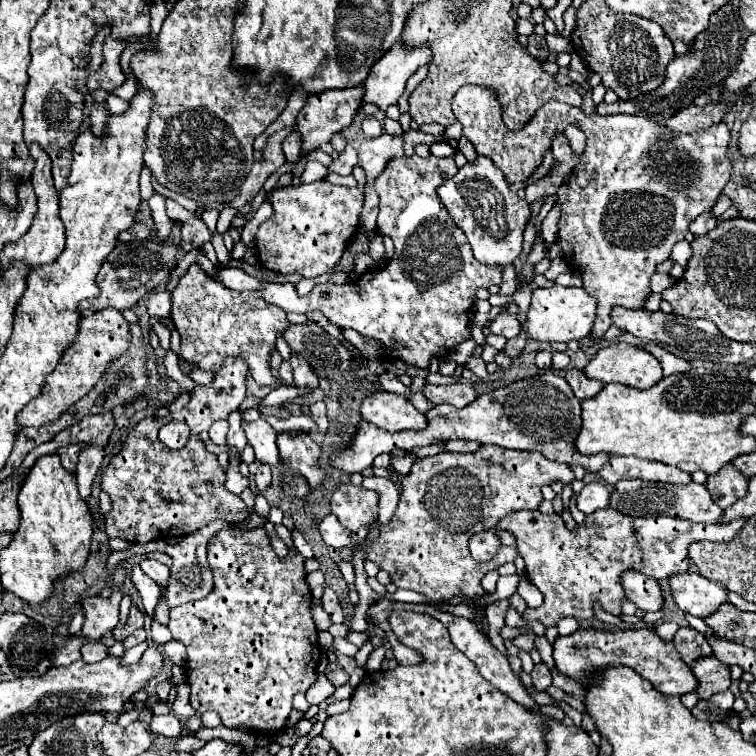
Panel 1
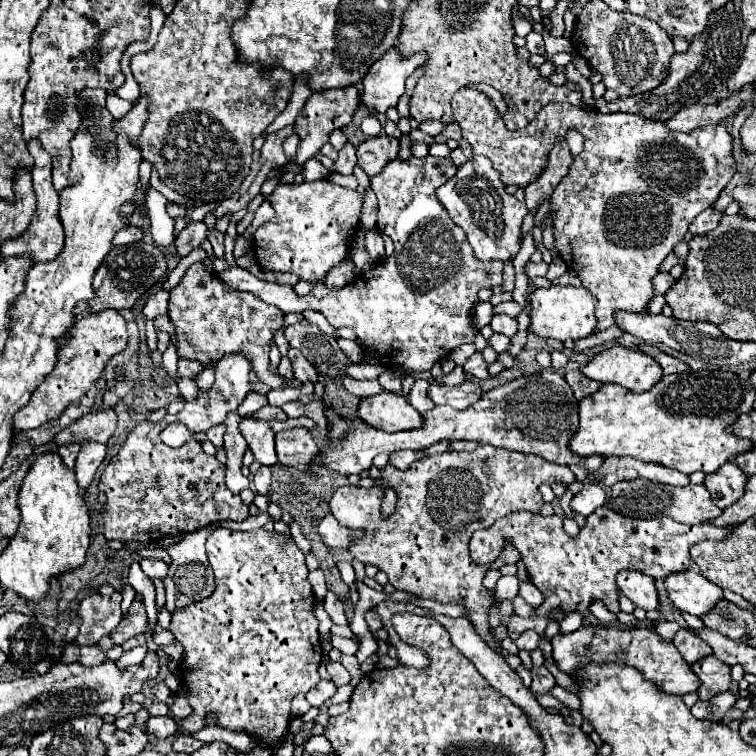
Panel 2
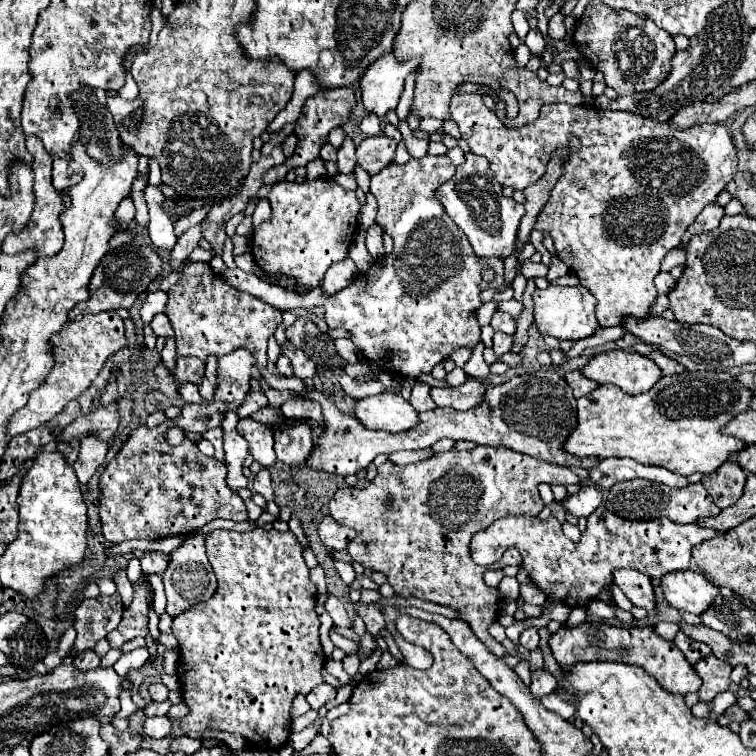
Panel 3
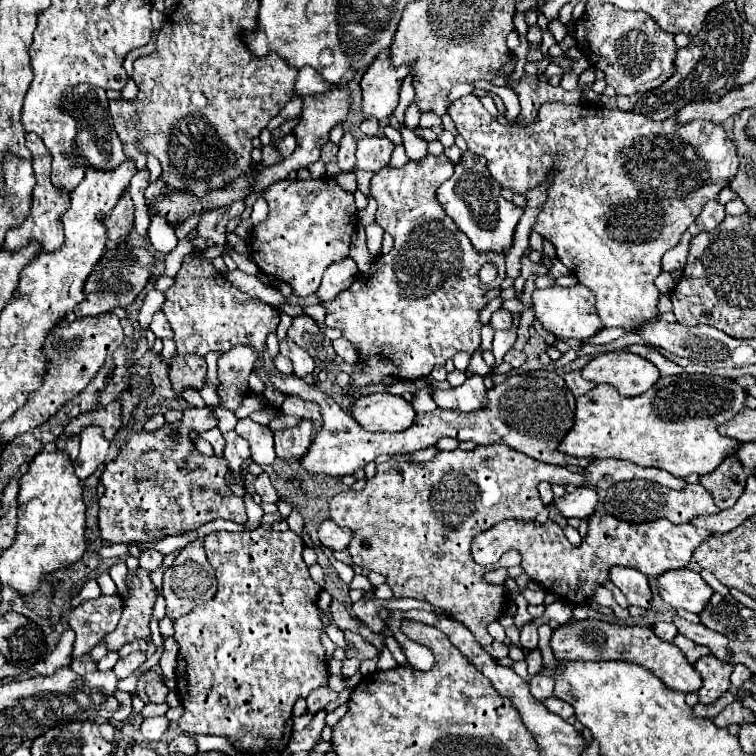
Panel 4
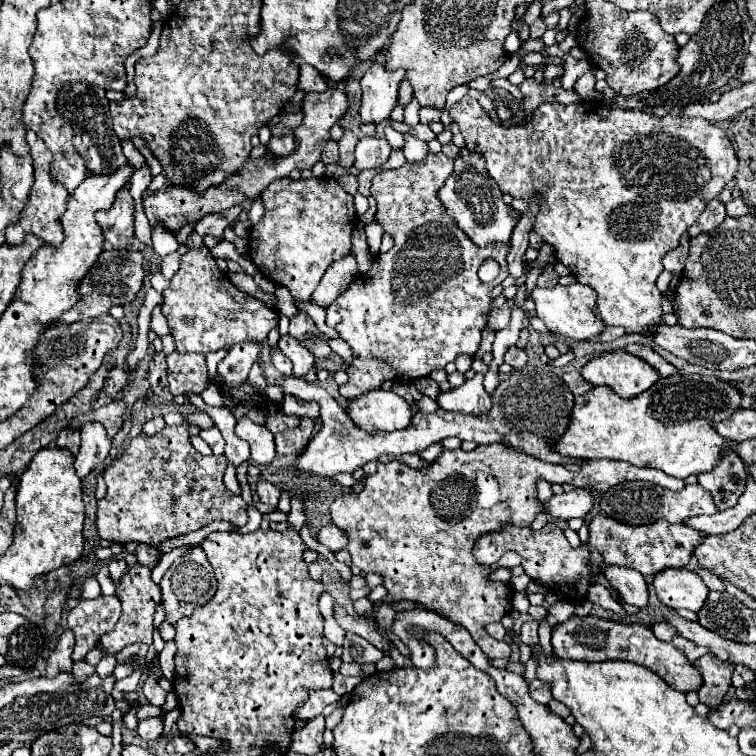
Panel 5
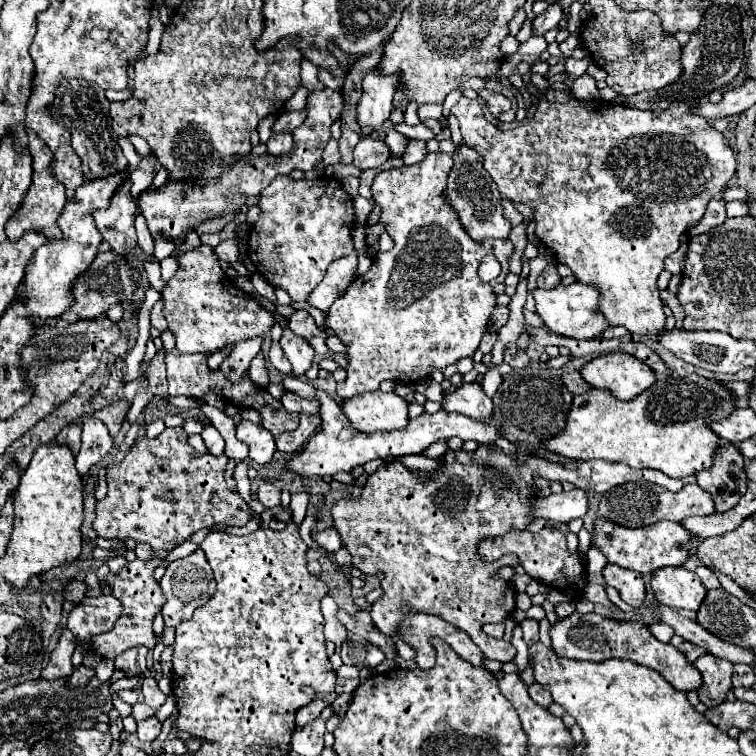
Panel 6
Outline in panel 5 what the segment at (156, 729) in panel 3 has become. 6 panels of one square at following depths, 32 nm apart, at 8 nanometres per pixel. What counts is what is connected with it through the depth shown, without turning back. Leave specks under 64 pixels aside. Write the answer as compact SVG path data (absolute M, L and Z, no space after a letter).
M146 718L138 722L138 734L146 740L146 742L154 742L162 736L164 732L164 718Z

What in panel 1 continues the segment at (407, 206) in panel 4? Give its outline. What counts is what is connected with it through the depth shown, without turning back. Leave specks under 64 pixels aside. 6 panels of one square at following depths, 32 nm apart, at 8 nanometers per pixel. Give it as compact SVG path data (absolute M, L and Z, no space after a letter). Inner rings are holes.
M416 154L410 158L408 156L396 158L384 168L384 172L376 178L376 192L380 196L380 214L378 214L376 232L380 236L392 238L396 252L390 258L388 266L368 270L366 274L360 274L354 282L340 284L340 286L330 282L316 284L308 296L300 298L292 282L286 282L286 284L258 282L244 270L232 268L232 266L218 270L216 280L230 290L260 290L262 288L264 290L262 294L266 294L266 300L280 306L288 314L292 312L308 314L308 312L320 310L334 326L354 328L362 336L380 338L384 344L384 358L404 360L418 368L428 368L428 362L434 356L448 354L456 344L464 342L470 336L470 308L476 300L476 290L480 286L488 288L492 284L500 284L502 280L500 268L480 264L474 258L464 232L460 232L454 220L448 218L448 212L436 194L436 188L444 180L452 178L456 172L458 172L458 166L452 158L436 158L436 156L420 158ZM322 292L328 292L328 298L322 298Z

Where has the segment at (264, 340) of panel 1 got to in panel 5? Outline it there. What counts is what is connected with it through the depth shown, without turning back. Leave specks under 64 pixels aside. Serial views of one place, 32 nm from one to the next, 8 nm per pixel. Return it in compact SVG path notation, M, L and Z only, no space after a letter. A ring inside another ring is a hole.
M192 248L182 256L180 270L170 280L170 286L162 292L162 314L168 318L172 336L176 340L176 352L200 352L228 350L238 342L262 344L272 328L278 326L278 312L268 304L240 292L230 284L208 254L208 248ZM530 368L530 370L516 370L506 380L498 384L492 398L492 408L484 412L484 416L468 416L460 412L448 412L438 408L432 414L414 414L412 424L404 430L396 432L374 432L368 434L362 428L356 428L352 424L352 418L336 404L336 400L320 386L308 384L302 378L290 376L276 380L276 386L284 390L284 394L294 394L302 400L316 400L320 406L320 418L322 428L320 432L310 440L306 452L302 452L296 458L296 468L318 474L318 476L336 476L342 472L352 474L356 468L362 468L364 464L376 460L378 456L402 456L402 454L414 454L430 444L440 442L442 438L456 436L460 440L474 440L476 444L494 444L494 442L506 442L514 450L520 450L528 456L534 456L538 460L550 462L550 464L584 464L586 460L572 460L566 456L560 456L554 450L554 442L568 430L570 414L574 408L574 396L564 384L564 380L550 368Z

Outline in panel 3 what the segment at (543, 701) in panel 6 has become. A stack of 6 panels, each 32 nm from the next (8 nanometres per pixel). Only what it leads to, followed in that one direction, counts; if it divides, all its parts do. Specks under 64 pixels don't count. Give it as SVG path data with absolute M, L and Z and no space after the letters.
M540 668L540 670L534 670L532 672L532 684L530 684L530 692L540 698L540 696L546 696L550 694L554 688L556 688L556 678L546 670L546 668Z

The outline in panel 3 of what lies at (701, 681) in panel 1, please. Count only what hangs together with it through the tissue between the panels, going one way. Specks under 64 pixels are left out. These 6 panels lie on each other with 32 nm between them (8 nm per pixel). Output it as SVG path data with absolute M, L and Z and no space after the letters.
M706 656L694 664L696 674L702 678L702 688L698 690L698 696L702 702L710 702L716 694L726 692L730 686L730 672L732 666L724 660L718 660L716 656Z

